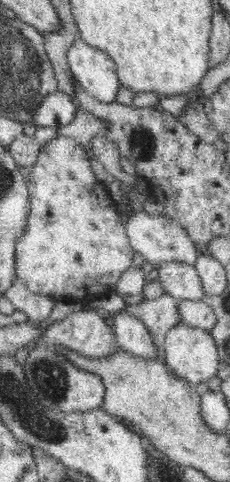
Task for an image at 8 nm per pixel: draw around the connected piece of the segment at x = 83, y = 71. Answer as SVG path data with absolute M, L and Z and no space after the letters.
M78 37L68 48L67 58L73 79L78 80L88 94L102 104L116 102L116 93L121 85L116 62L106 52L91 47Z

